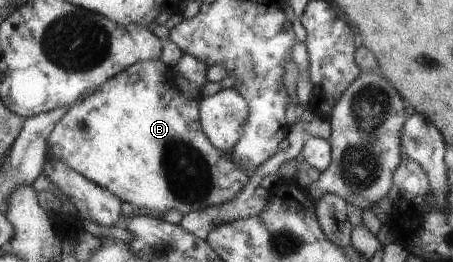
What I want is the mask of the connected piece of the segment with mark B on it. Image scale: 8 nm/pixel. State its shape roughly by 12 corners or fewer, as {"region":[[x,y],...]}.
{"region":[[162,60],[79,98],[47,140],[134,210],[232,200],[249,172]]}

